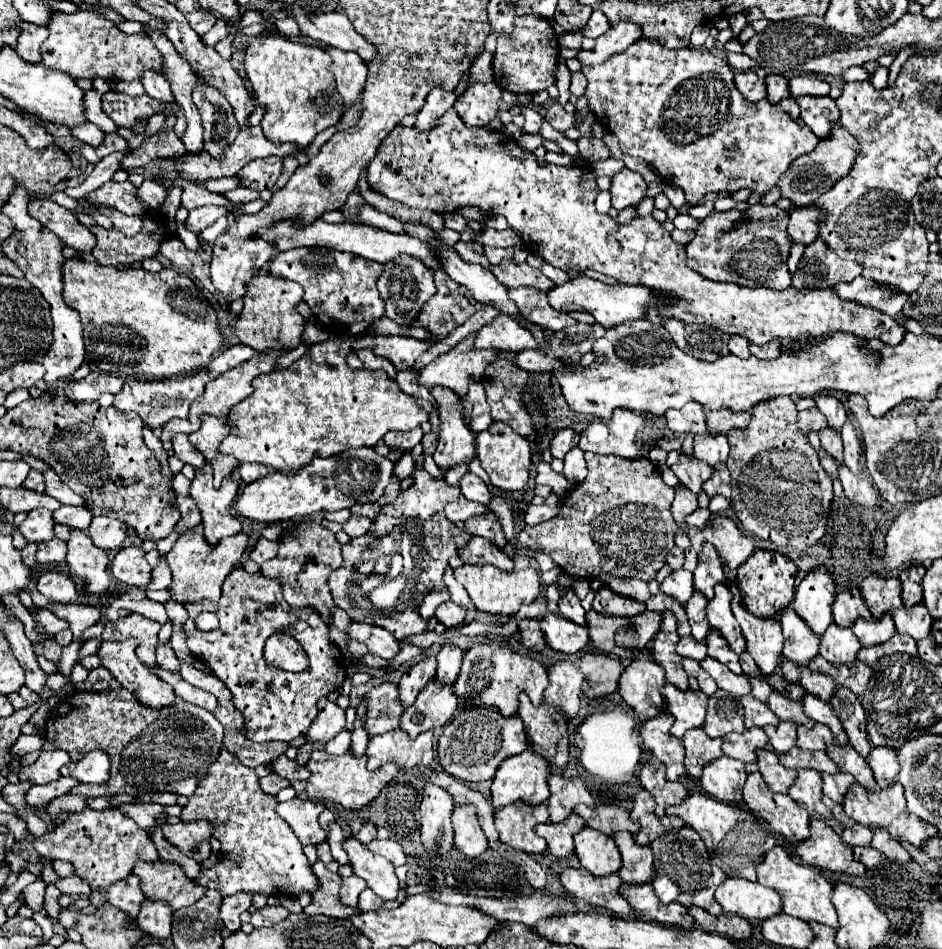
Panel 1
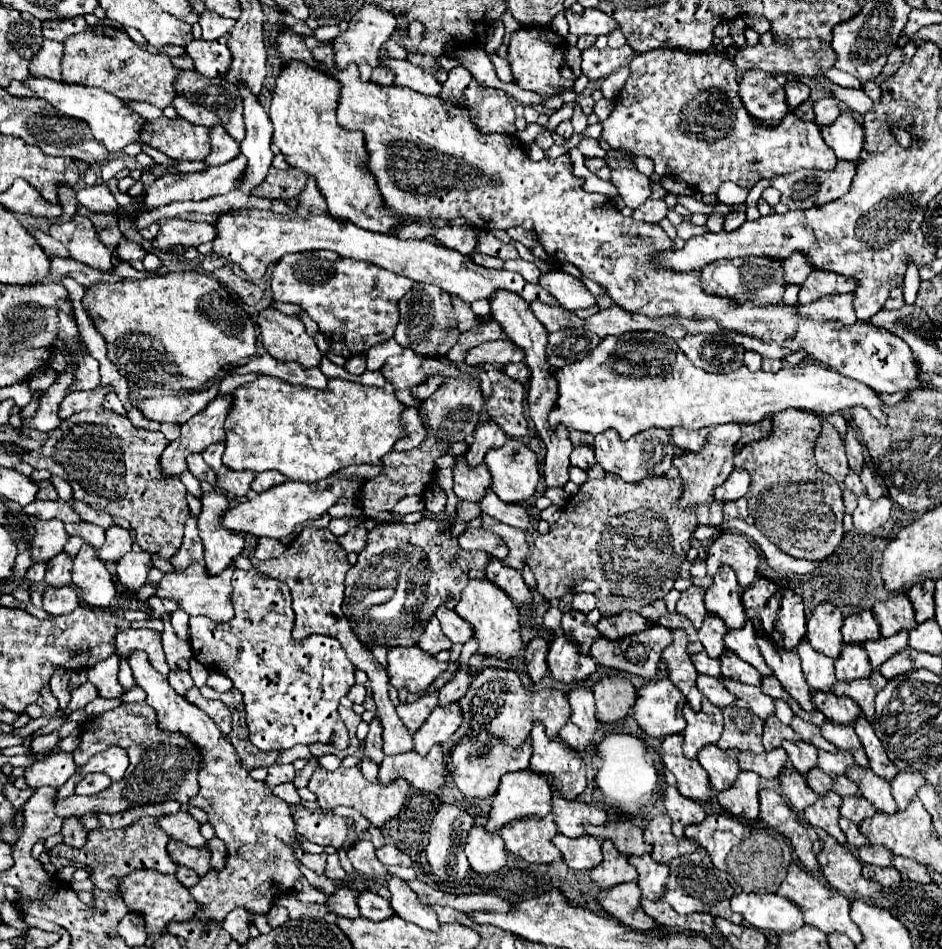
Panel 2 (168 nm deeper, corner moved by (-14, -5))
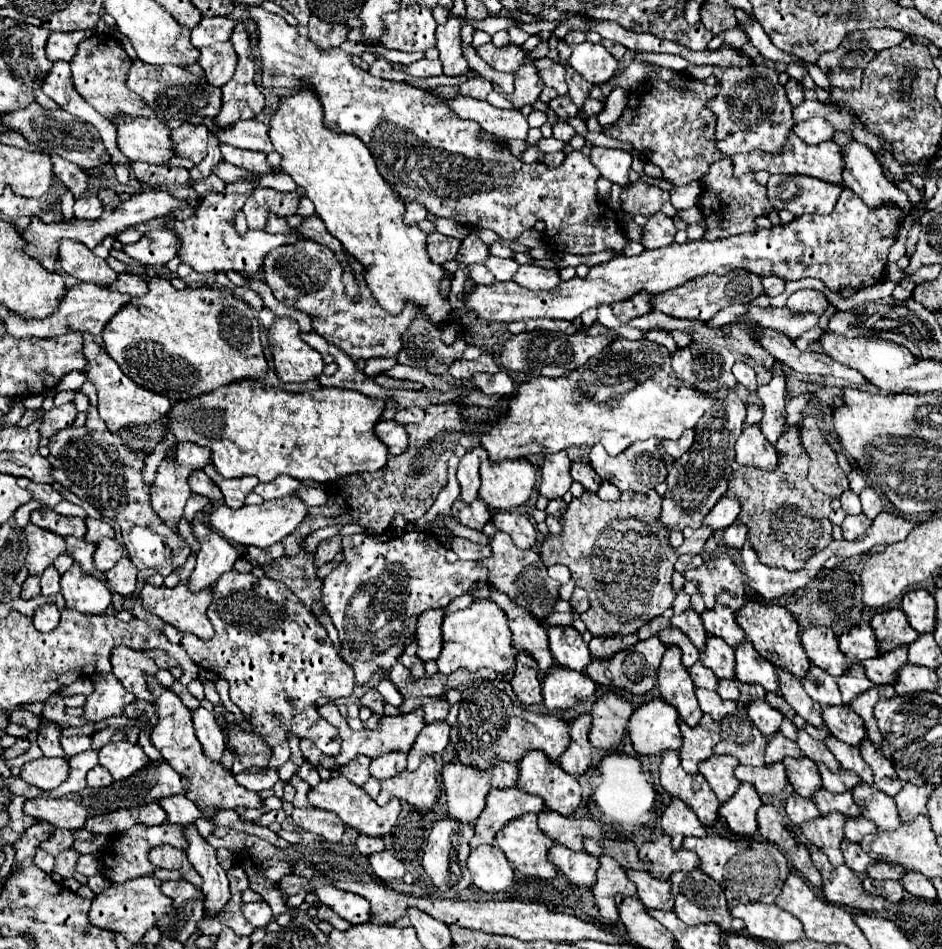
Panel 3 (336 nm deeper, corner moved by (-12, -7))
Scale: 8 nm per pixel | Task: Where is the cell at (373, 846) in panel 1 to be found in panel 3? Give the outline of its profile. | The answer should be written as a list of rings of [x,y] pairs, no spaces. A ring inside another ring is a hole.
[[[389,850],[369,856],[369,862],[371,862],[371,870],[379,878],[403,878],[403,874],[405,874],[403,862],[399,862]]]

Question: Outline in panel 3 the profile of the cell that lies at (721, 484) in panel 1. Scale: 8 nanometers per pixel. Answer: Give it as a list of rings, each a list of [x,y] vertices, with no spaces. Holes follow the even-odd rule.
[[[737,520],[737,522],[733,522],[727,530],[723,530],[723,540],[721,540],[721,544],[723,544],[723,546],[743,548],[745,536],[747,536],[747,526]]]

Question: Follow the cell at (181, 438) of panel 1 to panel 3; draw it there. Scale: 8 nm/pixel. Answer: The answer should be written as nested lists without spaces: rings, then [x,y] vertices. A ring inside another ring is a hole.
[[[203,470],[201,472],[193,472],[193,476],[189,476],[189,484],[191,484],[191,490],[193,492],[203,494],[209,500],[221,500],[223,498],[223,494],[217,488],[217,484]]]

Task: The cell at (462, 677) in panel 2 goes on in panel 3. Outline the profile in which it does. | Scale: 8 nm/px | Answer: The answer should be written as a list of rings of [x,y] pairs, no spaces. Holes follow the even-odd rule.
[[[437,698],[435,702],[425,702],[423,706],[425,710],[425,722],[437,722],[437,720],[445,720],[449,714],[449,702],[447,698]]]

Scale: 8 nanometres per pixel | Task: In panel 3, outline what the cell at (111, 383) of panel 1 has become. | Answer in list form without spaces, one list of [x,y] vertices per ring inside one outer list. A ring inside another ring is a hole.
[[[73,402],[69,404],[63,404],[63,406],[55,406],[53,410],[45,412],[45,418],[43,418],[43,426],[41,426],[41,436],[43,438],[51,438],[57,430],[63,430],[67,426],[71,426],[77,418],[77,408]]]

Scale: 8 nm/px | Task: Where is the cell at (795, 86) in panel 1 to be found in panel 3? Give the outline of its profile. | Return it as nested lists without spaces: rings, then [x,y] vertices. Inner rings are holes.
[[[811,118],[807,122],[801,122],[797,124],[795,128],[795,134],[805,140],[807,144],[819,144],[819,142],[825,142],[825,140],[831,140],[833,136],[833,126],[825,120],[825,118]]]

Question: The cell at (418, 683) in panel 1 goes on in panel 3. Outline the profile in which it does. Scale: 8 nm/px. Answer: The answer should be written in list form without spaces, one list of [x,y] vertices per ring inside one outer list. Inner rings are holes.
[[[325,704],[325,706],[321,706],[321,708],[319,708],[319,714],[321,714],[325,720],[329,720],[335,728],[339,728],[339,734],[341,734],[341,740],[343,740],[343,742],[341,742],[341,752],[339,752],[337,756],[325,756],[317,746],[313,746],[311,740],[301,740],[301,752],[303,752],[305,760],[311,762],[313,766],[323,764],[323,766],[329,768],[329,770],[341,768],[343,764],[351,762],[357,754],[367,754],[369,758],[377,758],[377,756],[381,756],[381,754],[385,754],[385,752],[391,752],[391,750],[405,750],[405,752],[407,752],[407,750],[413,746],[413,742],[415,742],[415,738],[419,736],[419,732],[423,730],[423,726],[425,726],[423,708],[417,708],[417,710],[409,712],[409,714],[383,716],[379,730],[367,730],[367,728],[359,731],[352,730],[349,724],[347,724],[345,717],[341,716],[341,712],[337,710],[335,704]]]

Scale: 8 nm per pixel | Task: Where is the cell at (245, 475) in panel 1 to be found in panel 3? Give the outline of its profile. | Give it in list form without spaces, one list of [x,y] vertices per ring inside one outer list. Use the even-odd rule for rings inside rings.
[[[277,476],[277,480],[265,482],[265,484],[257,484],[257,488],[253,490],[255,494],[259,494],[263,500],[275,500],[281,496],[287,496],[289,492],[295,492],[301,488],[301,482],[293,480],[291,476]]]

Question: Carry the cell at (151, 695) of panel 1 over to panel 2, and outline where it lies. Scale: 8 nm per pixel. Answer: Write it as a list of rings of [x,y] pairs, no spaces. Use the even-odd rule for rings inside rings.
[[[137,650],[129,656],[129,664],[135,682],[147,692],[147,704],[157,712],[157,726],[167,734],[183,734],[199,750],[201,790],[189,804],[209,814],[209,824],[215,828],[215,836],[227,844],[227,866],[219,872],[209,870],[207,876],[203,876],[189,890],[199,904],[199,912],[193,918],[201,920],[205,926],[209,922],[221,924],[231,910],[245,908],[251,916],[249,924],[253,924],[253,916],[267,914],[273,898],[293,892],[295,880],[301,876],[297,858],[289,848],[289,844],[299,844],[295,840],[295,822],[291,818],[289,804],[277,798],[265,782],[253,780],[245,774],[245,768],[241,766],[229,738],[223,738],[203,710],[187,702],[187,698],[175,694],[169,680],[147,662],[147,654]]]

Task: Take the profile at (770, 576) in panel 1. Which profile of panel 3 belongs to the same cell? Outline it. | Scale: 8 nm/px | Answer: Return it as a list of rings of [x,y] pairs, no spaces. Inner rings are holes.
[[[749,600],[745,604],[745,608],[741,608],[737,612],[737,624],[743,628],[745,638],[755,646],[755,650],[769,660],[771,664],[785,668],[787,672],[795,674],[795,676],[805,676],[809,670],[809,658],[805,656],[805,650],[799,642],[799,624],[795,620],[795,616],[783,608],[783,606],[765,606],[761,602],[753,602]]]

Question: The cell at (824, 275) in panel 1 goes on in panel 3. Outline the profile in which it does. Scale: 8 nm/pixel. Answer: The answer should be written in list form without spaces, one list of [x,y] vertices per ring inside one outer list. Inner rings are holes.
[[[805,288],[805,290],[797,290],[789,296],[787,308],[791,308],[793,312],[817,312],[817,314],[821,314],[829,308],[829,300],[827,300],[825,292]]]

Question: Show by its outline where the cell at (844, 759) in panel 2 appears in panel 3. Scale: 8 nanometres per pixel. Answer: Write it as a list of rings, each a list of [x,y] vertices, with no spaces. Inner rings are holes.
[[[819,764],[819,774],[823,778],[823,788],[827,788],[829,792],[847,792],[861,782],[861,778],[855,772],[849,772],[849,770],[829,772],[825,764]]]

